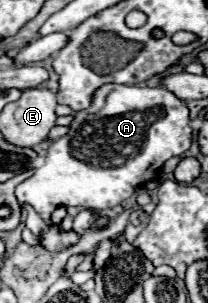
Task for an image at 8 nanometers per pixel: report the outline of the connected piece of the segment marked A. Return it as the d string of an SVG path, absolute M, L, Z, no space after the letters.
M104 85L96 91L92 105L76 113L70 131L50 145L44 167L38 167L30 179L16 187L16 199L40 215L52 215L60 205L104 211L126 201L170 157L182 155L190 145L190 111L172 91L142 85Z

